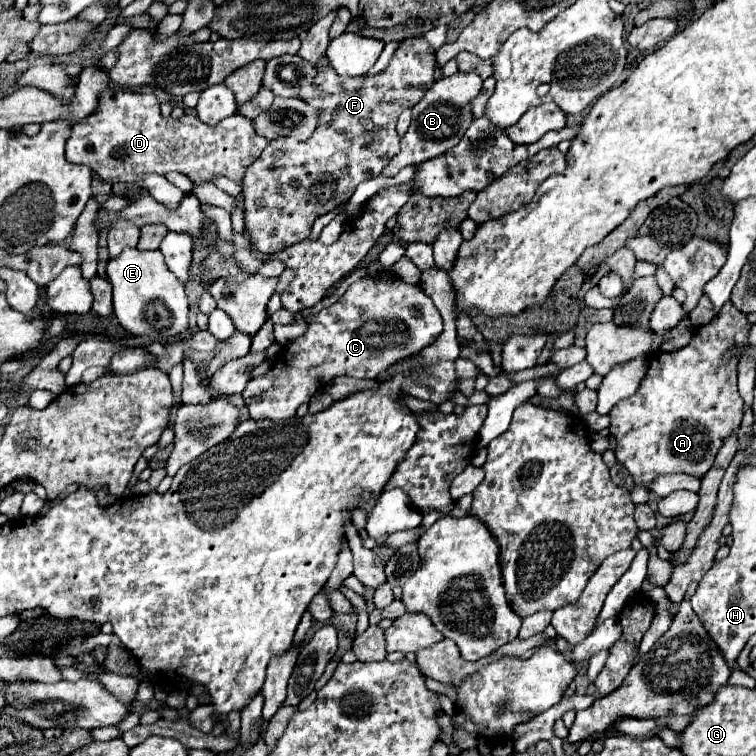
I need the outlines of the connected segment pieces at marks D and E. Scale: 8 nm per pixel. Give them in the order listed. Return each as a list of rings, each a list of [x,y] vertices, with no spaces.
[[[108,86],[100,92],[98,108],[88,116],[88,120],[80,120],[66,142],[66,160],[72,164],[86,164],[102,182],[110,184],[138,184],[146,174],[168,174],[172,170],[186,174],[194,184],[212,182],[216,176],[226,176],[234,182],[242,182],[246,168],[260,156],[260,152],[268,146],[268,140],[258,136],[252,128],[252,120],[234,114],[216,126],[208,126],[200,122],[194,114],[184,114],[182,118],[164,118],[160,114],[160,102],[154,94],[140,94],[116,86]]]
[[[124,248],[116,258],[108,260],[106,272],[114,292],[114,314],[130,334],[146,336],[150,340],[166,340],[188,330],[188,300],[184,284],[172,276],[160,250],[144,252],[138,248]]]

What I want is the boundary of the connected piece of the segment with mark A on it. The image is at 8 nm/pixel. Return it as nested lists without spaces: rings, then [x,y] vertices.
[[[728,300],[706,326],[694,328],[692,340],[684,348],[676,352],[652,352],[648,356],[648,370],[640,382],[640,388],[632,396],[620,400],[610,412],[610,434],[618,442],[616,458],[628,468],[636,486],[648,488],[662,474],[686,472],[696,478],[702,478],[710,470],[722,442],[742,422],[744,402],[736,388],[738,358],[732,356],[730,360],[724,360],[724,354],[732,348],[736,348],[738,352],[740,348],[746,348],[750,328],[752,324],[748,322],[748,318],[740,314]]]

